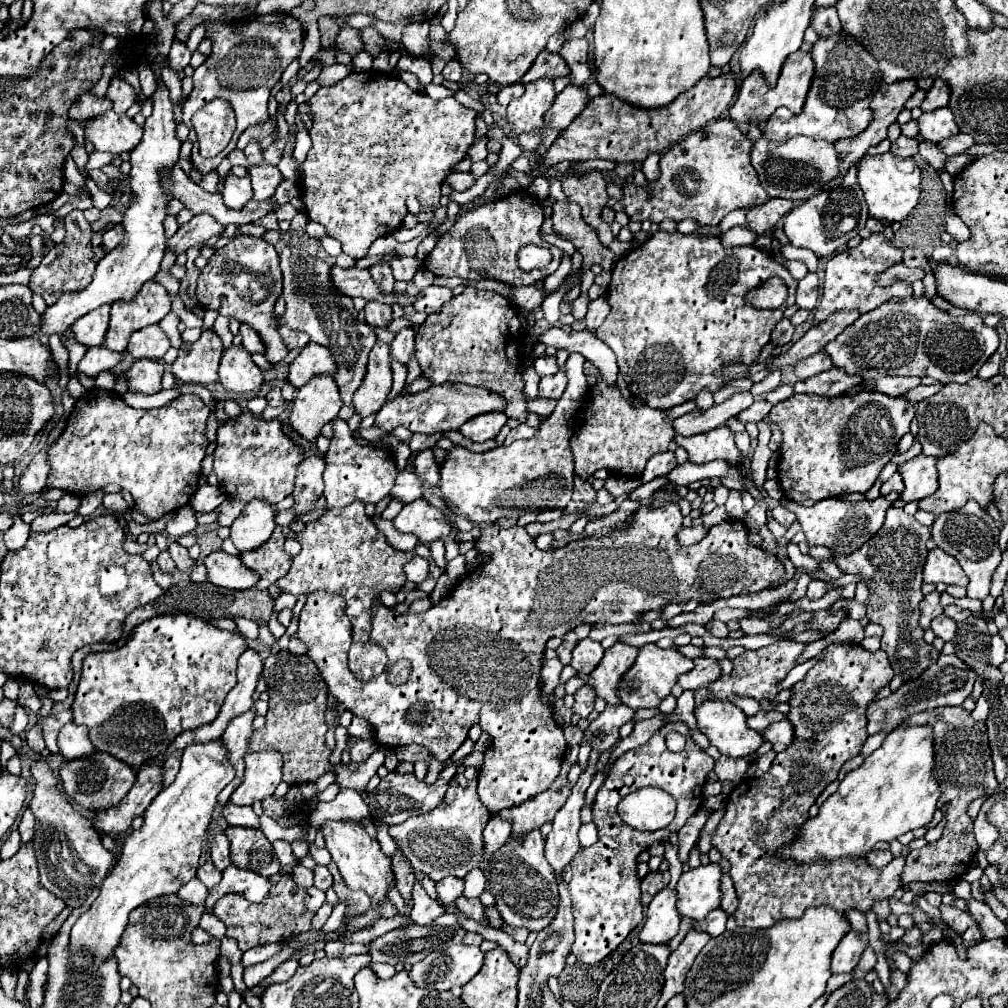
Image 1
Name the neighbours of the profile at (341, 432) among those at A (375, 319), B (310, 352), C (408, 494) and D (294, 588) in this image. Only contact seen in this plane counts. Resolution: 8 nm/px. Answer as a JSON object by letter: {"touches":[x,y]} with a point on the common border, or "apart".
{"A":"apart","B":"apart","C":{"touches":[394,483]},"D":{"touches":[348,504]}}

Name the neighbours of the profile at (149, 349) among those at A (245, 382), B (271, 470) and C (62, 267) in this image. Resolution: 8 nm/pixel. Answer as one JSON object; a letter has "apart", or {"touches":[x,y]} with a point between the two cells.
{"A":"apart","B":"apart","C":"apart"}

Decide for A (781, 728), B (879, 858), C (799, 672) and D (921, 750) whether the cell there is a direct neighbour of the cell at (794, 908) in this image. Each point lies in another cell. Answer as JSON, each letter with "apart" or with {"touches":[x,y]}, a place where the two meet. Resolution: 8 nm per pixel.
{"A":{"touches":[793,735]},"B":{"touches":[879,867]},"C":{"touches":[806,673]},"D":{"touches":[813,861]}}

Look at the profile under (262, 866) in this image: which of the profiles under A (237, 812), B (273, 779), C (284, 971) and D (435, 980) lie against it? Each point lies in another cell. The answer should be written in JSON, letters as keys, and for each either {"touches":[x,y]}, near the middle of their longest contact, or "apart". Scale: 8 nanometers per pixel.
{"A":{"touches":[244,826]},"B":"apart","C":"apart","D":"apart"}

